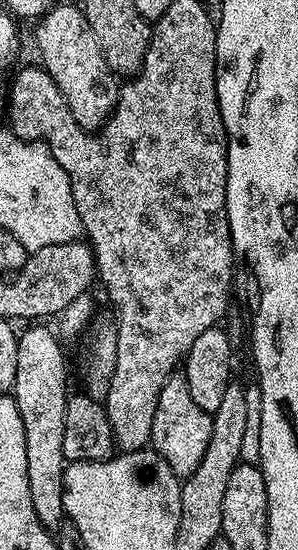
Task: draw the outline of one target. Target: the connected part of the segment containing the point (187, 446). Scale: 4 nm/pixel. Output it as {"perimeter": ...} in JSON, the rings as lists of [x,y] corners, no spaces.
{"perimeter":[[[171,374],[163,388],[160,389],[159,400],[156,401],[155,419],[152,421],[150,443],[153,450],[158,452],[158,456],[164,461],[168,461],[172,473],[176,473],[179,480],[185,481],[198,468],[204,453],[208,449],[208,441],[212,437],[213,424],[213,414],[200,409],[200,405],[196,405],[196,401],[192,401],[192,393],[188,393],[185,374]]]}

